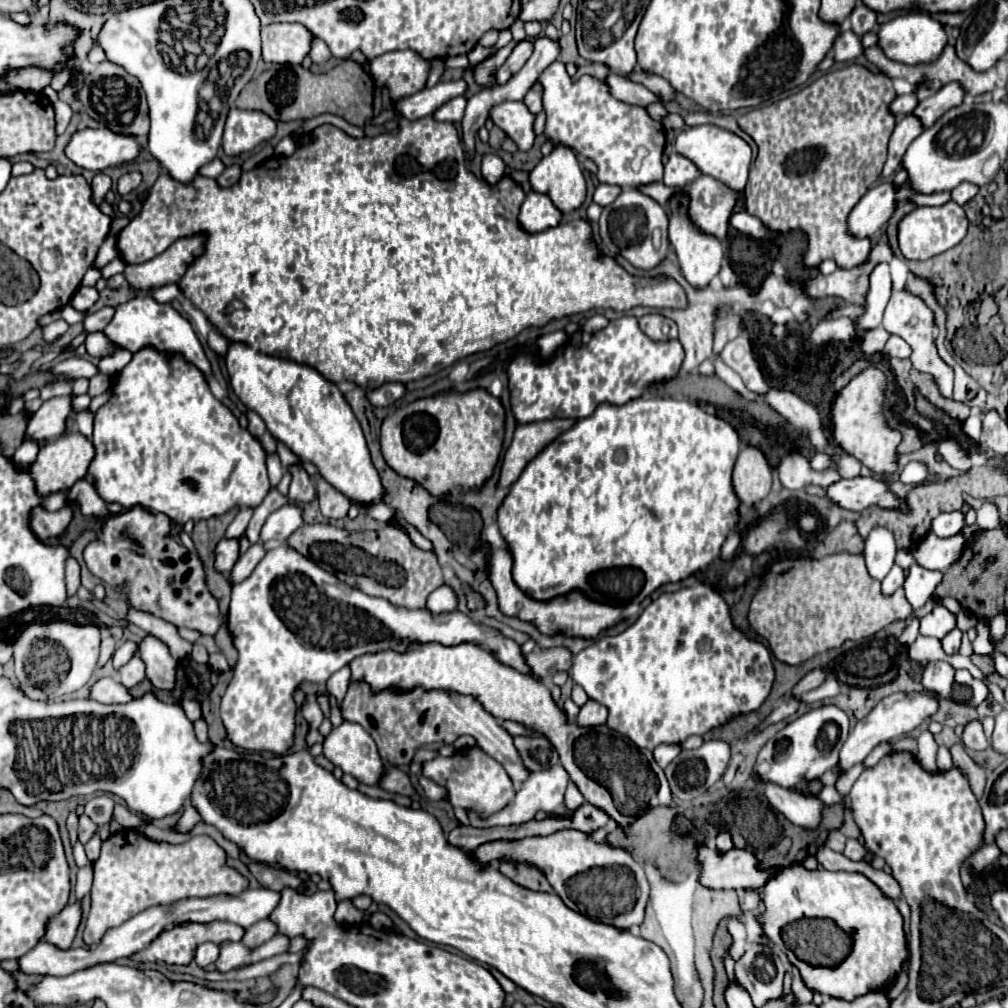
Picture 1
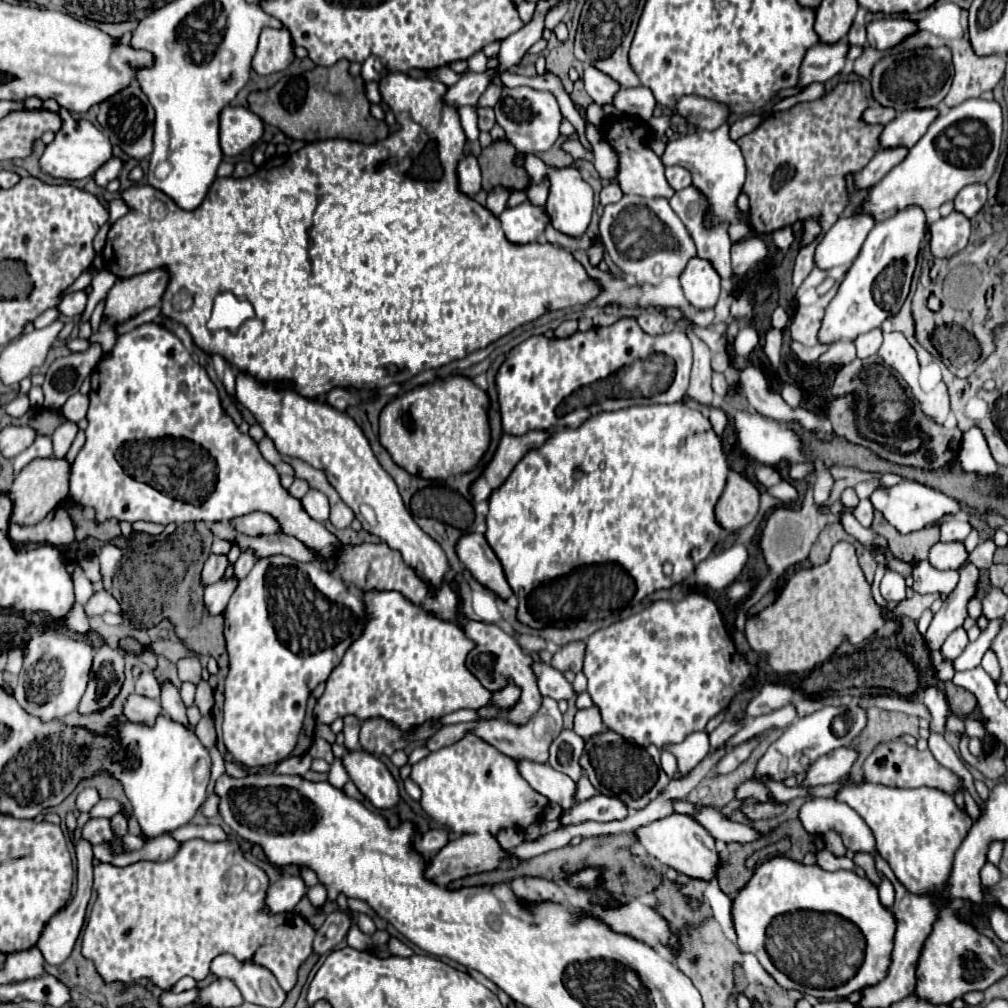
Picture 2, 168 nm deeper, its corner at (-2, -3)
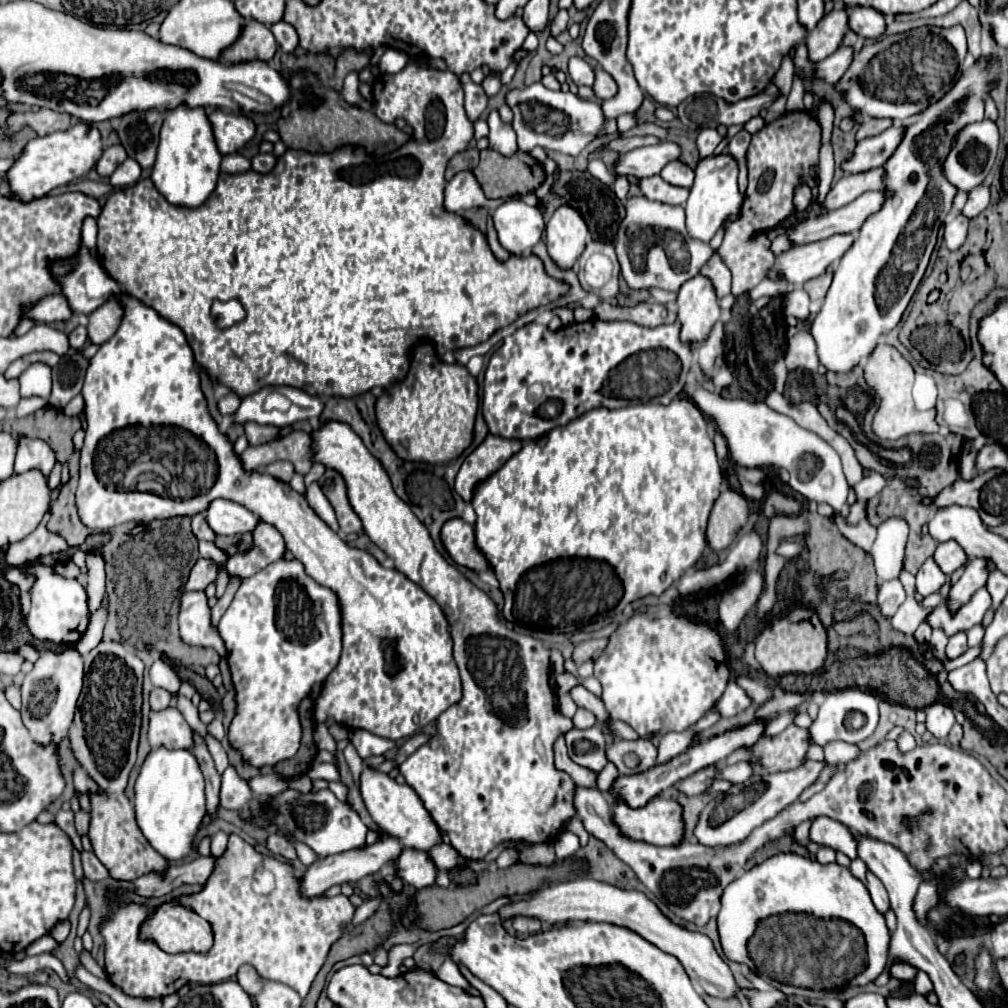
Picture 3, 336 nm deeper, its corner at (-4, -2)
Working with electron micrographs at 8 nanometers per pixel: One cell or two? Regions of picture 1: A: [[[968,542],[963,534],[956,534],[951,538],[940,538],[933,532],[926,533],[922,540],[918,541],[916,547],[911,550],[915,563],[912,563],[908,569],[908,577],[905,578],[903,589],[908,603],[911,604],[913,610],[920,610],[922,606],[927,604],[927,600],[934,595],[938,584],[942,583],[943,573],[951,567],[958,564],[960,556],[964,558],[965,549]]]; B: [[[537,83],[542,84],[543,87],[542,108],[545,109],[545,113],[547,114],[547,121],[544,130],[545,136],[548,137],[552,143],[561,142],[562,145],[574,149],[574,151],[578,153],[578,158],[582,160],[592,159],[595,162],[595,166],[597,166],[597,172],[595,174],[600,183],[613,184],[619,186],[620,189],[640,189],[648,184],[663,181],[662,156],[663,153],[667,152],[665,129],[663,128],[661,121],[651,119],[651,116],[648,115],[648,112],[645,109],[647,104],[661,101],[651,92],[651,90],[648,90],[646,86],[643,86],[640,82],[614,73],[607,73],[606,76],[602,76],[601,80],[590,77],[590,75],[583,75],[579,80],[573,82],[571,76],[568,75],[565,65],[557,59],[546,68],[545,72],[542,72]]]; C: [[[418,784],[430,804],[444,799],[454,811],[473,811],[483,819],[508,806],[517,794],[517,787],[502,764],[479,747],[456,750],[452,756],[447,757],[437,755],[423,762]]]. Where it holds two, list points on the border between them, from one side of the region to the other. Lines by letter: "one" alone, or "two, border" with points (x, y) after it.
A: two, border (915, 563), (917, 562), (928, 569), (937, 569), (943, 572)
B: two, border (601, 79), (606, 89), (615, 98), (644, 107)
C: two, border (422, 775), (434, 781), (445, 792), (443, 798)

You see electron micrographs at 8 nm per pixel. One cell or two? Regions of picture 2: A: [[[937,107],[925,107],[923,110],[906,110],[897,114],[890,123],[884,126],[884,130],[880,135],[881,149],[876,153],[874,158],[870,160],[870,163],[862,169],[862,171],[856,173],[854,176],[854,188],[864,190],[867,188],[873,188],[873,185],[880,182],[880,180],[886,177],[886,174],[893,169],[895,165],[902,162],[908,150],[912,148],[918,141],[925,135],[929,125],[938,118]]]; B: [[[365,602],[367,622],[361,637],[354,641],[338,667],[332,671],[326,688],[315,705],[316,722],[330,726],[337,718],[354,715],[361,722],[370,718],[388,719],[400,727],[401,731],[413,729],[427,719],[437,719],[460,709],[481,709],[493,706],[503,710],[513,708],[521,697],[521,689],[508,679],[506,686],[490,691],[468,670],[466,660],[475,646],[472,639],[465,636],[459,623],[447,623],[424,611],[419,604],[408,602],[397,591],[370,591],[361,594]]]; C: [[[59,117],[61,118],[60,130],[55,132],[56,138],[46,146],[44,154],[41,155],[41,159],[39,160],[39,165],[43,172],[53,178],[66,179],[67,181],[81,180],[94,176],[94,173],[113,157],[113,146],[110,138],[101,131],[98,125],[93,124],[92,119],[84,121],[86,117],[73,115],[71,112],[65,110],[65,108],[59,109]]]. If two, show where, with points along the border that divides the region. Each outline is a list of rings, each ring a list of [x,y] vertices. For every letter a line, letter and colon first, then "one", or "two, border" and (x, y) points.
A: two, border (881, 148), (900, 145), (909, 149)
B: one
C: one

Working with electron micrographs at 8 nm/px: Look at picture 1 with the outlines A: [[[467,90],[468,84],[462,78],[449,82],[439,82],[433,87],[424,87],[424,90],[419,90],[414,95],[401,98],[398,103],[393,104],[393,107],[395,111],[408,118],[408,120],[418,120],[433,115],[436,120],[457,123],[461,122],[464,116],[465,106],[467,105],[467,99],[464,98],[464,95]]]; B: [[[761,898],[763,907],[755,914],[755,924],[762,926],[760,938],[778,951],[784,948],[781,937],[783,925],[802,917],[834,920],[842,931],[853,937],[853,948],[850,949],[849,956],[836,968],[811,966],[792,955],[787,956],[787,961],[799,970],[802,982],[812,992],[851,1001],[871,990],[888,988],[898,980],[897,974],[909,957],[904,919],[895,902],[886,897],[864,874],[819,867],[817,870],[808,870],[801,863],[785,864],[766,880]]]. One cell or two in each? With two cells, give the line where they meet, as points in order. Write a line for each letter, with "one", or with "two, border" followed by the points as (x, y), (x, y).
A: two, border (463, 97), (457, 95), (432, 114)
B: one

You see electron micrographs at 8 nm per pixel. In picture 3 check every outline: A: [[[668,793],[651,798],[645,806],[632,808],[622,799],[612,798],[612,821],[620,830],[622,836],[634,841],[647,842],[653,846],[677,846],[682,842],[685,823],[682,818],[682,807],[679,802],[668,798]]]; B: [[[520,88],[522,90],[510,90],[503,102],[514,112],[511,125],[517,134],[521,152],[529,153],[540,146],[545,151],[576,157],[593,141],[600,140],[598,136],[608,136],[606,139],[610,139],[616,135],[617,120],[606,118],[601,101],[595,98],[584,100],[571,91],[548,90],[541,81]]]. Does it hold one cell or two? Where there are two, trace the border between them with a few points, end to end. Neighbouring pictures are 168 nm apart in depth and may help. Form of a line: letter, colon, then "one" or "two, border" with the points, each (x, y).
A: one
B: one

